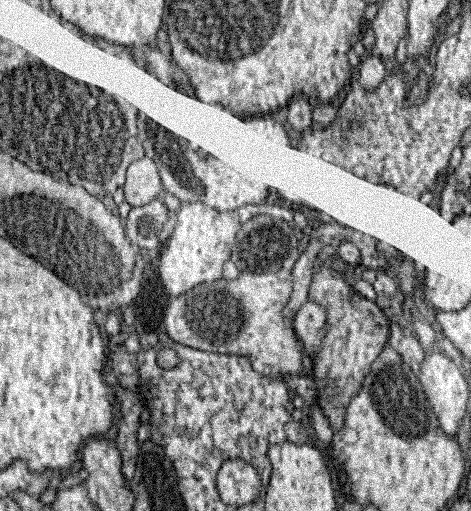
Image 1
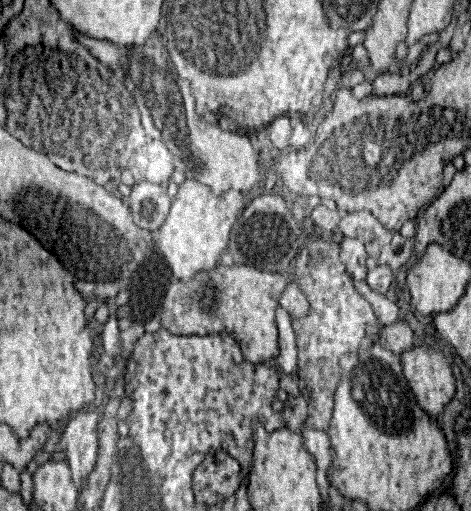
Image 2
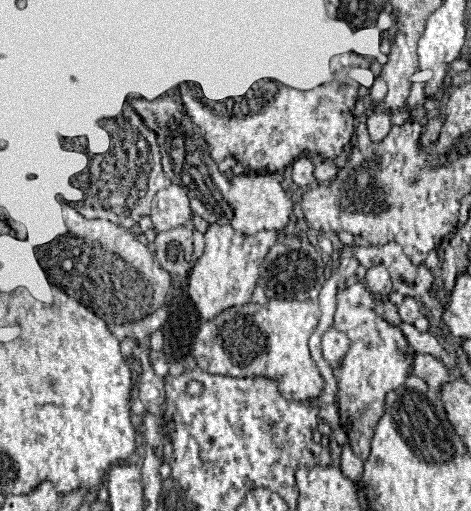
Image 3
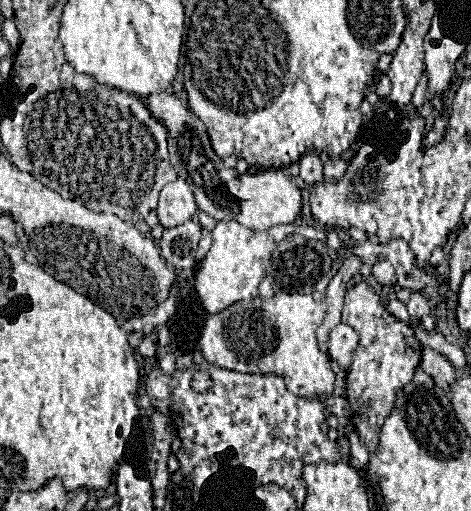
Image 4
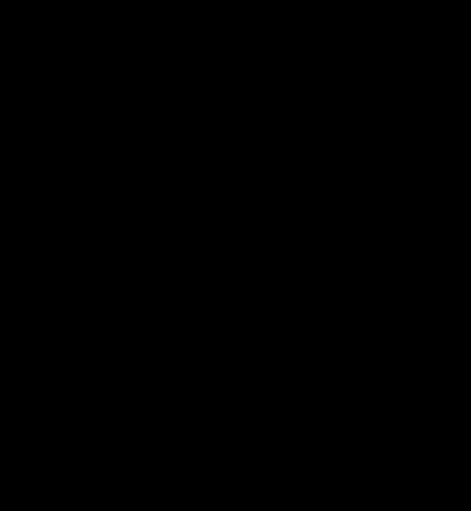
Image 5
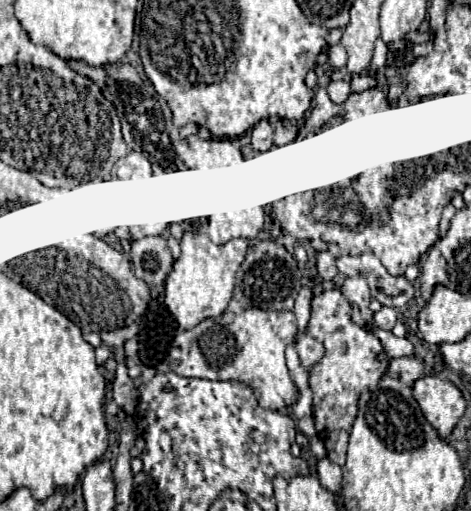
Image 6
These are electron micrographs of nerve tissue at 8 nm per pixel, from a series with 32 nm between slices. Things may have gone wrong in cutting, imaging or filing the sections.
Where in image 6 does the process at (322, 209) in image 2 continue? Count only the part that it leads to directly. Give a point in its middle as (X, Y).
(327, 271)

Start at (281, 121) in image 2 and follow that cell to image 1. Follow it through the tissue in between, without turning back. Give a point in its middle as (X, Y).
(301, 115)

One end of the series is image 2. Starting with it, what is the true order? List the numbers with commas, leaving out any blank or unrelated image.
2, 6, 3, 4, 1

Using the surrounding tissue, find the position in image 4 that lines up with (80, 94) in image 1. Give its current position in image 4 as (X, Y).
(112, 118)

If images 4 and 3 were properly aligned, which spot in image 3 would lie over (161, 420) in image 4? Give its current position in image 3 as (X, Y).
(154, 425)

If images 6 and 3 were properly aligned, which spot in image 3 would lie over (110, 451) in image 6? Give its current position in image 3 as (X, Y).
(136, 452)

